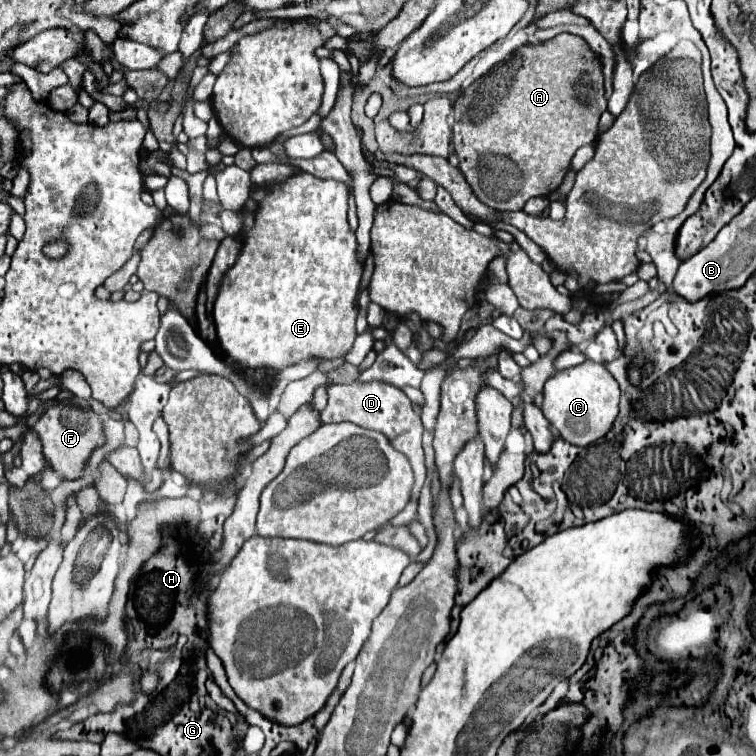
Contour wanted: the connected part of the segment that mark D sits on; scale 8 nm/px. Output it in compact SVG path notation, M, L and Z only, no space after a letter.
M350 383L350 385L332 385L328 389L328 405L322 411L322 423L340 423L350 421L366 429L374 429L384 433L392 447L400 453L404 453L414 469L414 487L412 487L412 499L420 499L422 485L426 481L426 463L424 463L424 449L422 449L422 433L424 425L420 419L420 413L414 409L412 401L394 385L388 383Z

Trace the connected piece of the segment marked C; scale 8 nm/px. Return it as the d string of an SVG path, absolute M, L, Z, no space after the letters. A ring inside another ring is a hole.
M586 359L576 367L558 371L554 377L546 381L542 413L548 417L548 421L554 425L562 439L566 439L572 445L586 447L610 431L618 415L618 401L618 381L608 373L608 369L602 363Z

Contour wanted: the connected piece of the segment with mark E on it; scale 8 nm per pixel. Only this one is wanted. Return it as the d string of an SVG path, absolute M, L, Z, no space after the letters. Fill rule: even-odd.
M298 173L298 175L288 177L282 183L266 185L266 187L254 187L250 191L250 199L242 207L242 219L244 219L242 233L246 233L246 237L242 239L242 247L240 247L236 263L224 273L224 277L220 281L218 295L216 295L216 301L214 301L214 309L212 309L212 319L214 319L220 349L226 353L226 359L230 361L230 365L234 369L238 369L238 371L246 371L246 369L280 371L280 369L286 369L286 367L296 365L296 363L306 361L306 359L314 359L318 363L334 361L338 357L346 357L346 353L352 349L354 339L358 335L358 331L356 331L356 317L358 317L356 301L358 301L358 295L360 295L364 261L360 261L360 257L358 257L356 233L350 229L346 213L348 213L348 187L340 181L318 179L310 173Z

